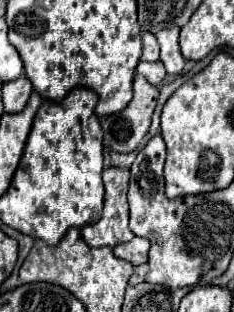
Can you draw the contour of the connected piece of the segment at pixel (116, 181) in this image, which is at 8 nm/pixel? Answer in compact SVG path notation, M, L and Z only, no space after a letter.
M107 167L103 171L105 183L105 209L97 223L81 229L83 239L91 247L115 247L133 239L129 229L129 205L127 187L131 173L121 167Z

